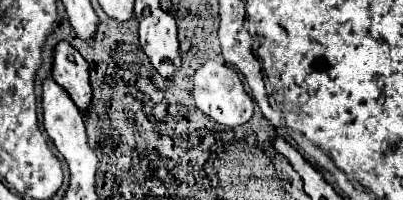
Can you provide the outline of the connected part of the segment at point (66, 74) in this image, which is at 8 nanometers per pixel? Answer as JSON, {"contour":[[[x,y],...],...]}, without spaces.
{"contour":[[[59,41],[53,53],[53,79],[65,87],[75,105],[85,113],[91,101],[89,71],[83,55],[67,41]]]}

